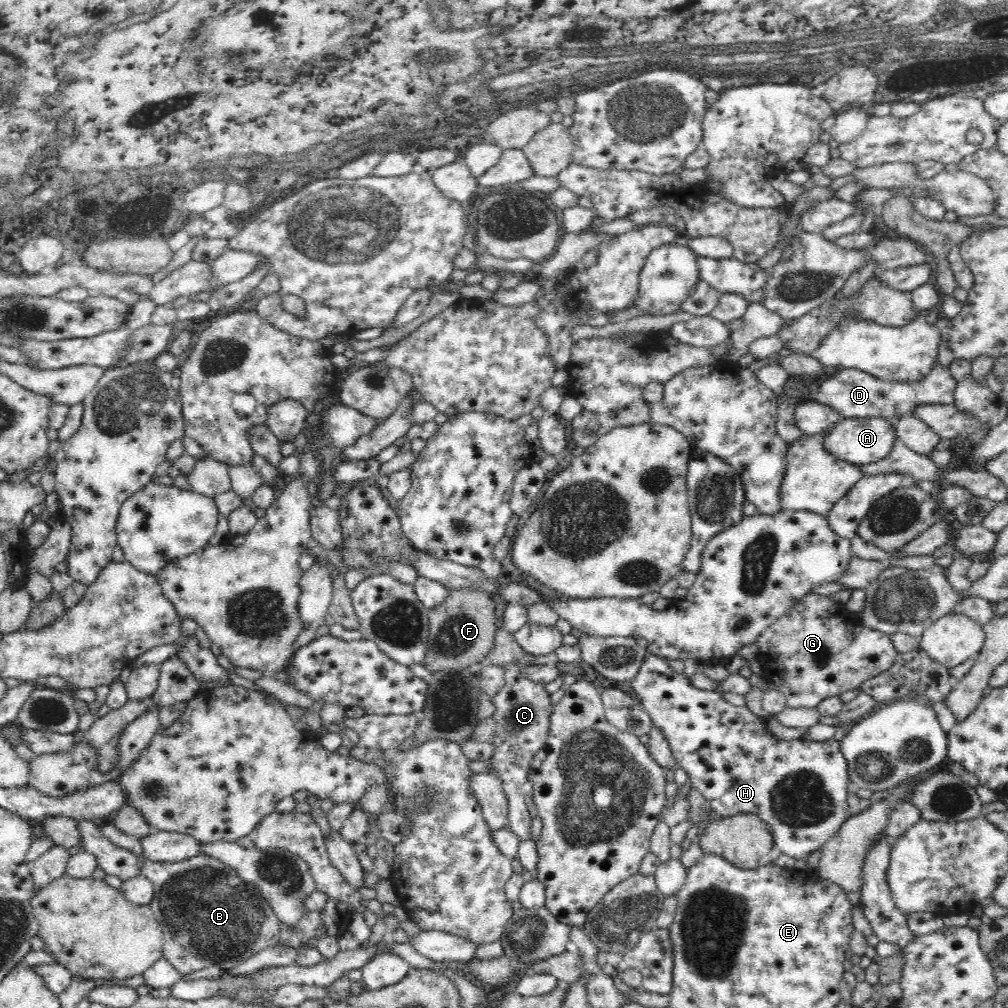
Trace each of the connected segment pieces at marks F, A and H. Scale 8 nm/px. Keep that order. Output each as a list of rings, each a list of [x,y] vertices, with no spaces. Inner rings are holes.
[[[450,588],[448,598],[429,610],[429,635],[422,664],[434,672],[460,672],[482,662],[494,646],[496,617],[494,599],[489,592],[476,588]]]
[[[880,416],[866,418],[846,418],[836,423],[832,432],[826,436],[824,447],[840,460],[857,465],[872,464],[884,460],[892,452],[896,442],[895,427],[888,419]]]
[[[656,655],[645,656],[631,684],[653,726],[664,733],[678,767],[688,773],[692,789],[698,790],[718,815],[759,816],[771,829],[773,843],[799,866],[812,853],[821,851],[846,822],[850,781],[847,760],[838,740],[814,742],[802,737],[788,742],[777,739],[767,722],[752,714],[747,706],[726,702],[718,690],[696,688],[686,673],[674,671],[666,659]]]

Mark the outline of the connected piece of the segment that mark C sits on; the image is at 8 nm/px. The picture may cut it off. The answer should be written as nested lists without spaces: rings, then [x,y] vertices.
[[[512,662],[505,668],[504,686],[490,697],[493,711],[489,718],[477,724],[472,730],[472,737],[476,741],[483,741],[494,745],[494,756],[489,759],[489,772],[500,779],[502,789],[508,801],[508,828],[520,840],[534,840],[530,833],[532,818],[526,807],[526,794],[529,793],[528,770],[536,752],[543,748],[548,737],[548,728],[551,728],[551,715],[553,712],[550,694],[544,689],[542,683],[532,682],[523,677],[523,662]]]

